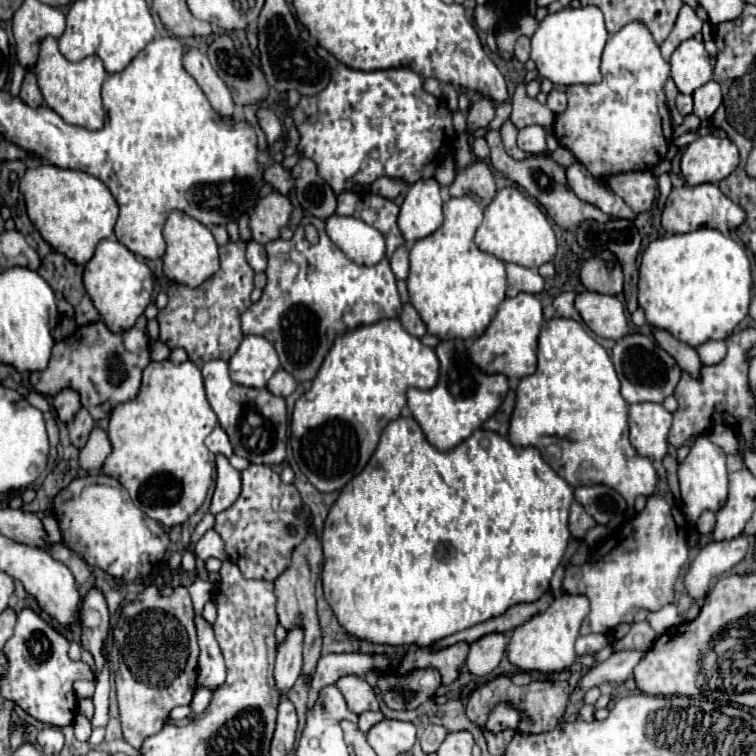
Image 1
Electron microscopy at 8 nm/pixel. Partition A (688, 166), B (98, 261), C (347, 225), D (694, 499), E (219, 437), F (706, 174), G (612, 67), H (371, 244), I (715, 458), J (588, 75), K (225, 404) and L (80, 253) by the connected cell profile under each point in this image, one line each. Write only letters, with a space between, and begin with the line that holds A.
A F
B
C H
D I
E
G
J
K
L

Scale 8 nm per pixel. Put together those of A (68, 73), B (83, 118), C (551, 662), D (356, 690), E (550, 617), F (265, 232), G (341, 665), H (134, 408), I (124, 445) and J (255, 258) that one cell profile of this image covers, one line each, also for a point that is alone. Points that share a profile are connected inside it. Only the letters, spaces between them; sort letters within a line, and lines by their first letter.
A B
C E
D
F
G
H I
J

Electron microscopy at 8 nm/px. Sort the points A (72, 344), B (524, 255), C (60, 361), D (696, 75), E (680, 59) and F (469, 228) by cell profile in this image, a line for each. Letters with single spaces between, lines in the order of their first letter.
A C
B
D E
F

